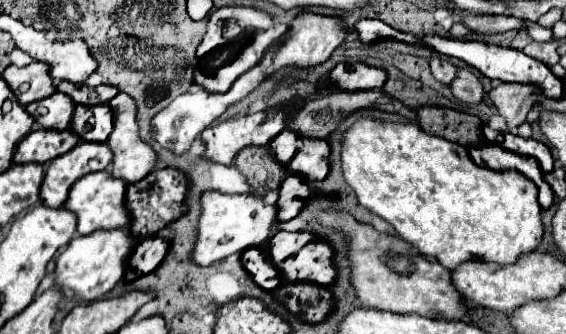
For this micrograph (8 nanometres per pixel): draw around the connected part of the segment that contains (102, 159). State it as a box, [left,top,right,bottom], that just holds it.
[41,141,111,207]

